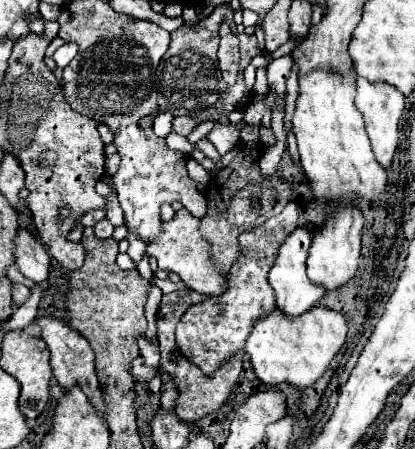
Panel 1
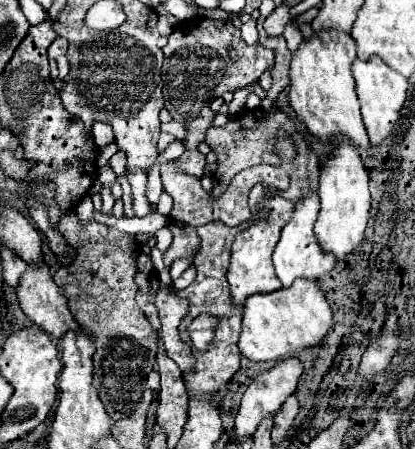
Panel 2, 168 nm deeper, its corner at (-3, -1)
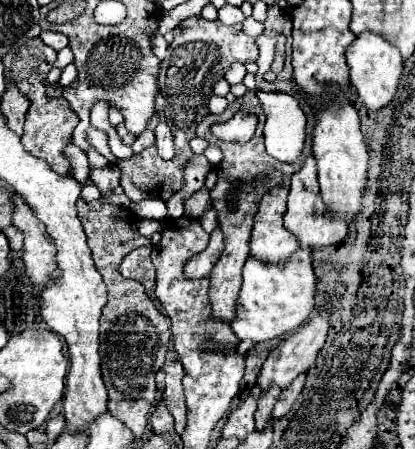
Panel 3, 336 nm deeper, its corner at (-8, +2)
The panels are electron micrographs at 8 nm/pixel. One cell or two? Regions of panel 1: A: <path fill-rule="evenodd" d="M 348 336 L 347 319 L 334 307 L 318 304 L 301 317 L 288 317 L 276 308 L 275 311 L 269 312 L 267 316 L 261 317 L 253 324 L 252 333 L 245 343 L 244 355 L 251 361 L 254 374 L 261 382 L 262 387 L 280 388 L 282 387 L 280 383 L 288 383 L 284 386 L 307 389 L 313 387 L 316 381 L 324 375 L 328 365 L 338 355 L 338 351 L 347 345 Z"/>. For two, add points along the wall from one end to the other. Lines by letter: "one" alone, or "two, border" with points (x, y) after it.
A: one

